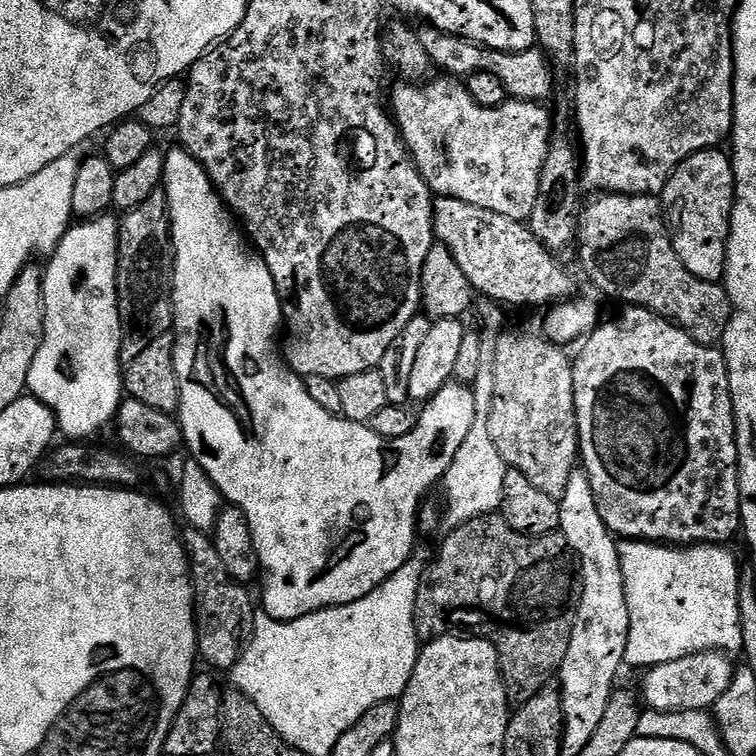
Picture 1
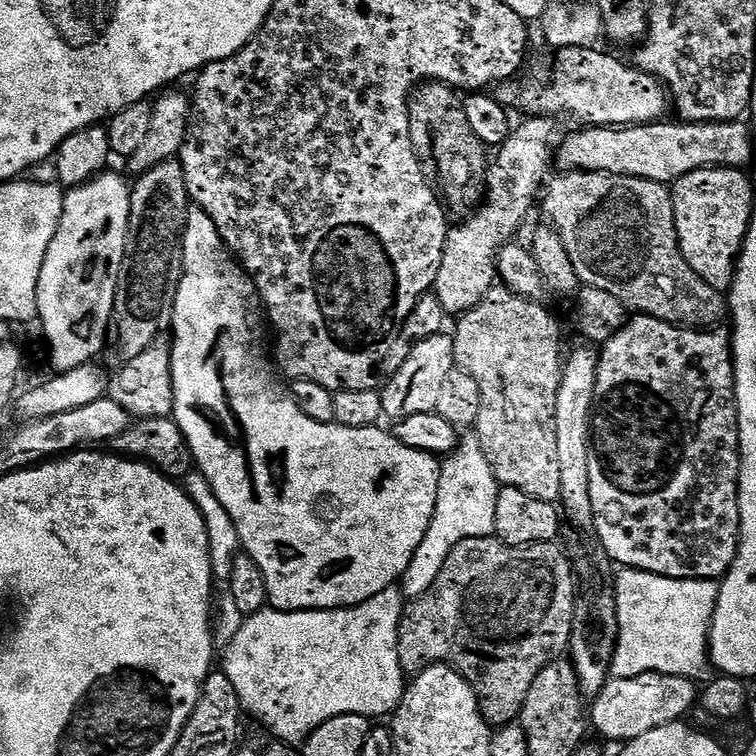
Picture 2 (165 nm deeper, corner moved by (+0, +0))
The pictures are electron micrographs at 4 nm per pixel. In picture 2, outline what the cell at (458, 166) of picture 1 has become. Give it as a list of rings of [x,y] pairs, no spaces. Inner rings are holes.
[[[743,119],[715,120],[705,124],[689,124],[687,122],[657,122],[655,124],[633,124],[619,128],[602,128],[584,126],[581,132],[572,132],[561,139],[554,152],[555,167],[564,172],[609,172],[619,176],[646,178],[659,184],[669,186],[676,183],[686,174],[699,168],[738,168],[747,169],[752,160],[752,132],[744,125]]]

